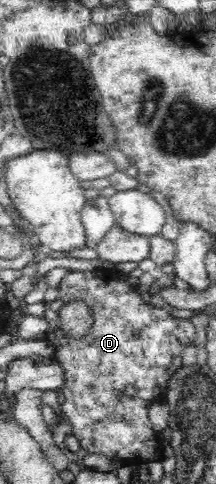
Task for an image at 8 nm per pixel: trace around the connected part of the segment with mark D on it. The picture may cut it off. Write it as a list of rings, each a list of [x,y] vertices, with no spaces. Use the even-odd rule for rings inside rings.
[[[69,269],[60,282],[58,291],[59,297],[53,302],[46,303],[44,311],[49,327],[45,339],[55,347],[52,360],[59,363],[64,370],[65,388],[57,390],[58,405],[61,406],[63,416],[68,418],[68,420],[58,418],[54,427],[50,427],[54,443],[69,459],[69,462],[76,462],[80,466],[83,465],[85,456],[91,454],[105,455],[130,464],[146,464],[161,460],[161,441],[158,432],[153,430],[148,415],[149,406],[153,402],[162,400],[169,380],[177,374],[183,360],[181,357],[183,348],[193,345],[195,326],[189,319],[169,315],[165,306],[158,308],[143,303],[135,285],[128,284],[123,279],[115,280],[111,272]],[[73,302],[83,302],[88,306],[88,314],[91,314],[91,324],[87,326],[87,334],[80,341],[67,338],[60,329],[58,321],[61,308]],[[129,385],[139,390],[136,397],[125,397],[123,394],[123,390]],[[67,435],[73,435],[78,439],[80,447],[77,452],[72,452],[63,443]]]

